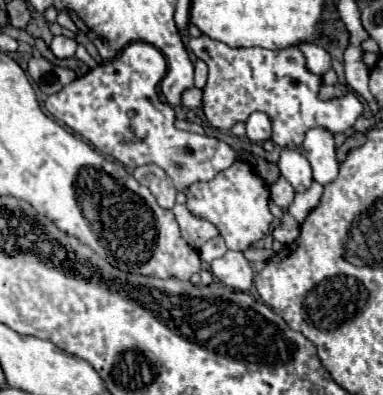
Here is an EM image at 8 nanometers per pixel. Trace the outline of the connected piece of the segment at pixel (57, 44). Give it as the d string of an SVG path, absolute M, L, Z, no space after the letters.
M54 37L52 39L52 45L50 45L52 53L58 57L58 59L68 59L68 57L74 57L74 51L76 51L76 41L74 39L68 39L68 37Z

